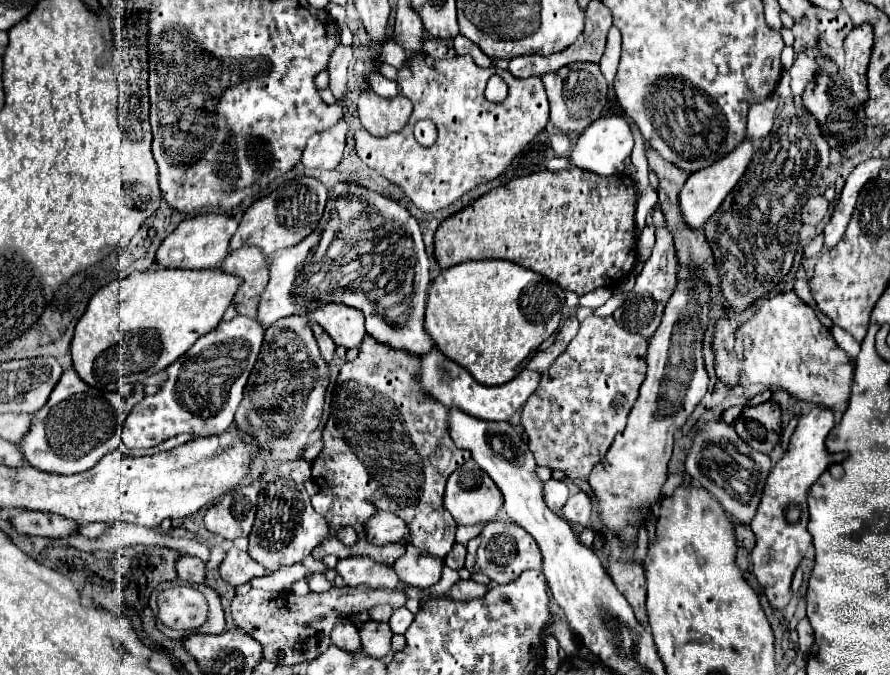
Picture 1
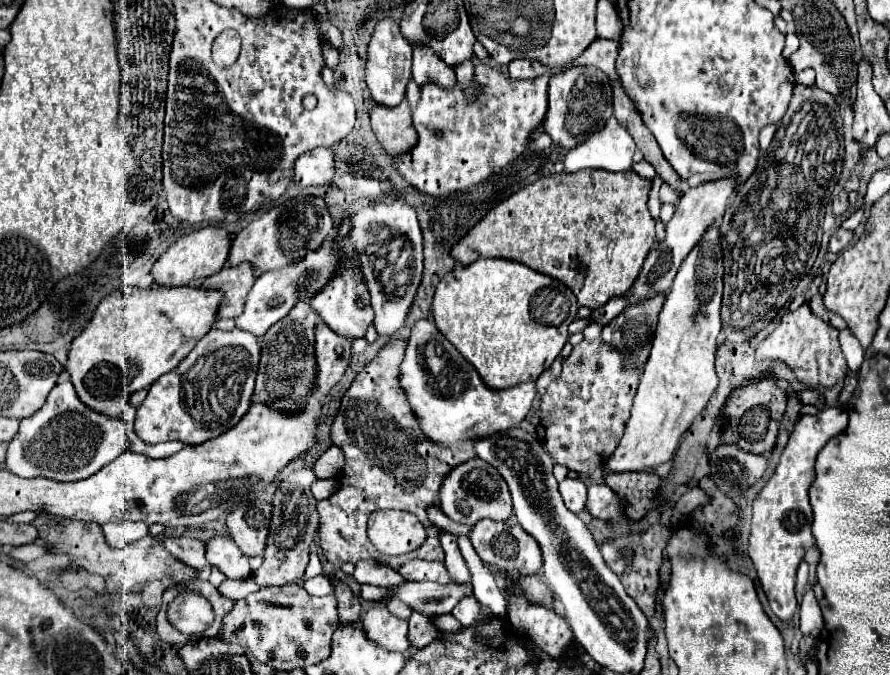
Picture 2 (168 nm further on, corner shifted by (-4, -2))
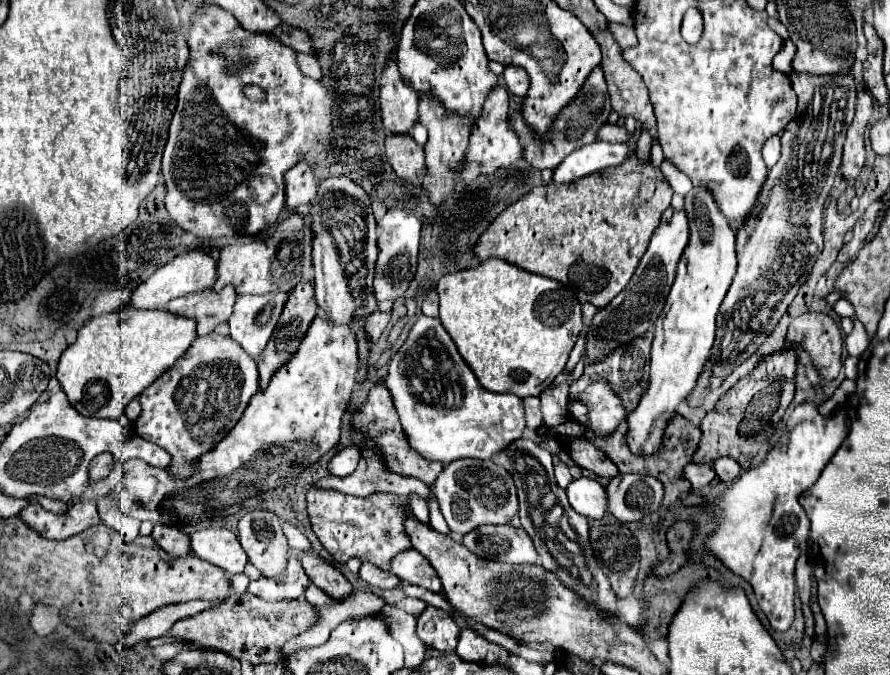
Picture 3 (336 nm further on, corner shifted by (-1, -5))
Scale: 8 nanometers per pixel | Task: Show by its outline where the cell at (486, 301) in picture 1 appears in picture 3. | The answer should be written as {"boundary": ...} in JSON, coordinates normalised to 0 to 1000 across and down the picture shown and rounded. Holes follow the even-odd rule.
{"boundary":[[[548,384],[537,396],[503,404],[492,416],[490,431],[494,437],[494,476],[499,487],[510,502],[539,570],[555,582],[575,582],[584,591],[604,588],[631,553],[654,490],[654,452],[645,431],[564,384]]]}

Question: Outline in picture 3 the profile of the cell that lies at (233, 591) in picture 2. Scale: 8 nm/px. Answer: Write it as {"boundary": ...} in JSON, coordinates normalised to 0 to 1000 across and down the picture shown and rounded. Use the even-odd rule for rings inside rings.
{"boundary":[[[216,890],[216,893],[204,893],[204,896],[189,896],[189,899],[182,899],[180,905],[171,908],[171,911],[164,911],[162,917],[157,917],[144,941],[139,941],[133,953],[130,953],[130,964],[133,967],[139,967],[142,961],[146,961],[148,956],[153,956],[155,950],[162,950],[162,947],[171,947],[171,944],[182,944],[196,920],[204,917],[204,914],[211,914],[211,911],[220,911],[222,905],[229,905],[238,899],[236,893],[227,893],[227,890]]]}

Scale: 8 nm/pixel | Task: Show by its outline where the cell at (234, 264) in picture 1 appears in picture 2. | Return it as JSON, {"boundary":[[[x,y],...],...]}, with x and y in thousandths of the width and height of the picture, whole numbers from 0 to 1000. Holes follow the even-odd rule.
{"boundary":[[[269,391],[269,394],[253,394],[248,403],[230,412],[226,418],[228,427],[235,430],[248,430],[253,433],[244,468],[248,471],[266,471],[271,468],[275,456],[275,439],[280,436],[280,427],[287,415],[287,397],[284,391]]]}

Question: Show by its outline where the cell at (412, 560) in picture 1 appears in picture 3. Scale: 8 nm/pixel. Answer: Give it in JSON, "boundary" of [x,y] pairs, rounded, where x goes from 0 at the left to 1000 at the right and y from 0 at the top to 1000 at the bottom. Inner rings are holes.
{"boundary":[[[461,810],[461,816],[452,816],[452,822],[445,822],[440,828],[438,846],[461,867],[472,867],[488,879],[497,879],[492,849],[483,837],[483,831],[479,831],[476,822],[472,822],[465,810]]]}

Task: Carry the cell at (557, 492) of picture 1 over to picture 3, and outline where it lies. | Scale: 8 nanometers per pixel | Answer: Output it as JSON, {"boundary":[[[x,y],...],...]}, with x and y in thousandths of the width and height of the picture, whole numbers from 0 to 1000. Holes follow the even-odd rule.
{"boundary":[[[652,707],[636,724],[643,754],[661,769],[676,769],[683,757],[681,721],[665,707]]]}

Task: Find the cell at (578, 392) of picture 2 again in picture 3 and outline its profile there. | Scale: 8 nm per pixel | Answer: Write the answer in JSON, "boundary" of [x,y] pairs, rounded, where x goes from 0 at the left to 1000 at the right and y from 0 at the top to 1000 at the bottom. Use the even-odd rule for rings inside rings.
{"boundary":[[[681,564],[663,570],[652,591],[661,600],[661,627],[670,641],[688,641],[703,618],[697,591],[685,579]]]}

